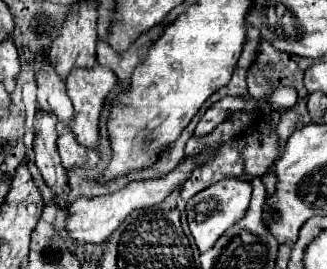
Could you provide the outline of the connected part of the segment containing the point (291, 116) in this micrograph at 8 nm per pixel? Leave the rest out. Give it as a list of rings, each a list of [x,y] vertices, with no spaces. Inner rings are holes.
[[[299,100],[291,110],[287,110],[285,114],[281,114],[281,122],[277,126],[277,136],[279,136],[279,154],[283,154],[285,144],[289,140],[289,136],[299,130],[301,126],[309,124],[311,116],[307,112],[307,102]]]

